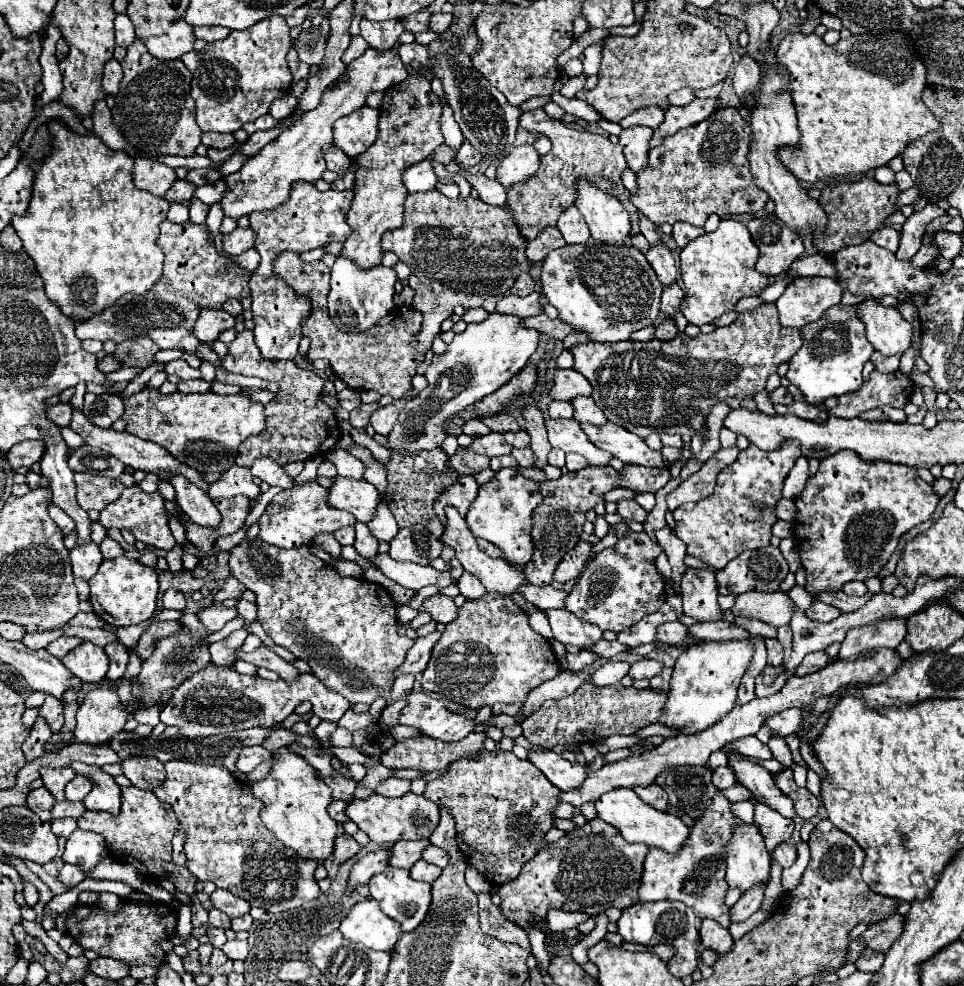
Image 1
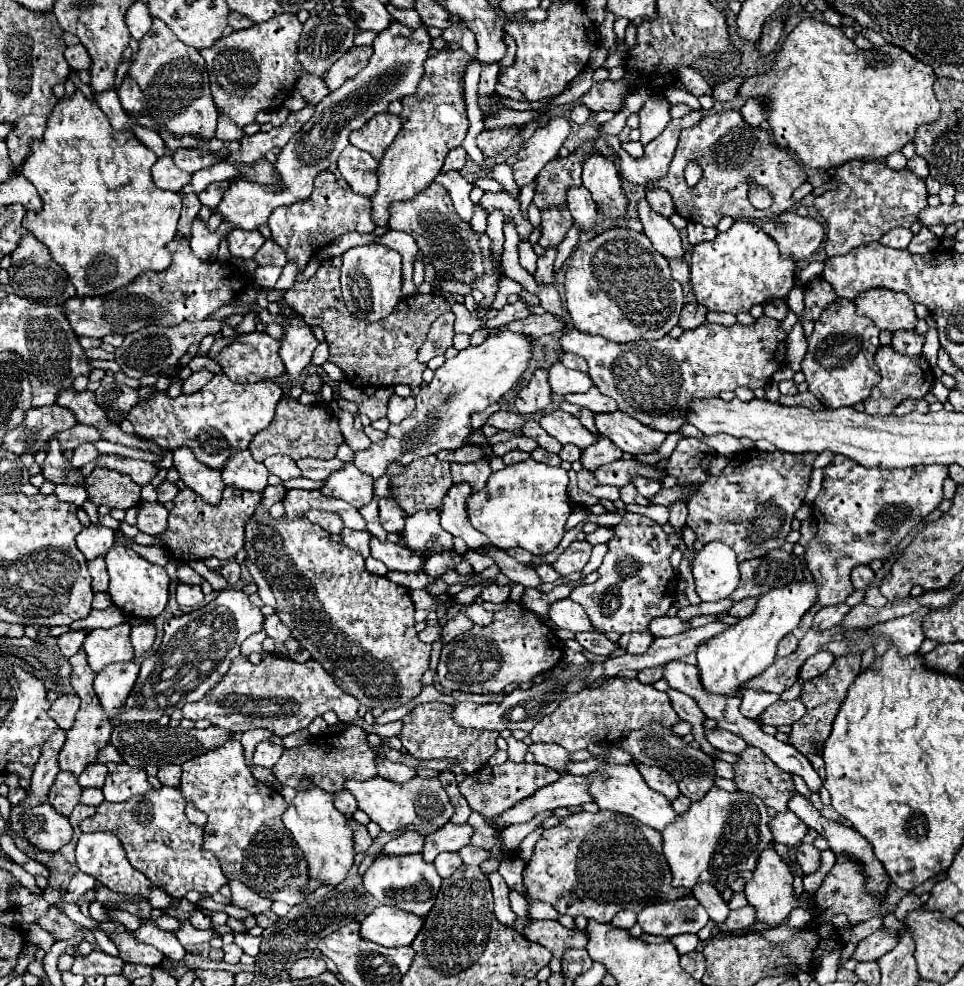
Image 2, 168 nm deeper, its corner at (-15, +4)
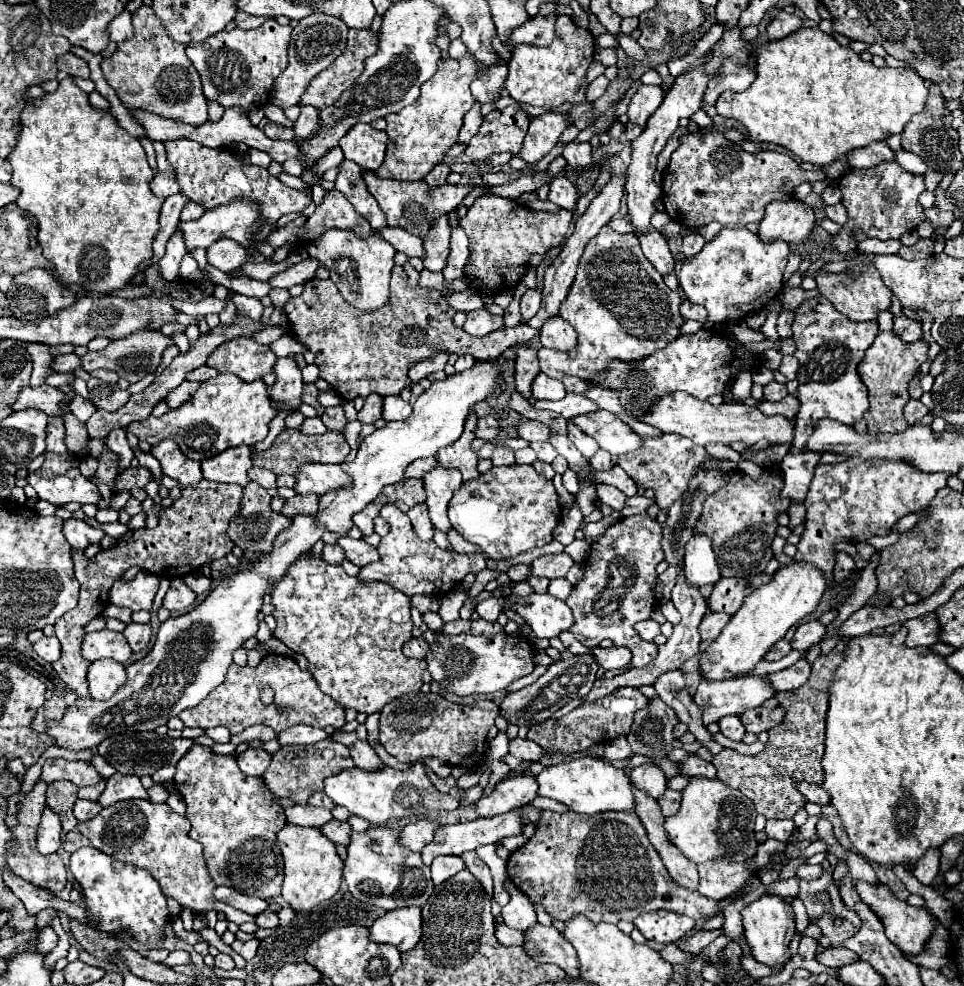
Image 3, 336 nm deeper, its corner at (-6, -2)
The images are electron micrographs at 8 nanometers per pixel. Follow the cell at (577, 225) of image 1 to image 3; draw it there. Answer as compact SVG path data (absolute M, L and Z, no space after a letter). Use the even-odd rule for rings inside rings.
M555 177L551 181L551 191L549 191L549 197L547 197L551 203L559 205L561 209L567 209L567 211L575 211L575 205L577 205L577 189L575 185L567 179L567 177Z

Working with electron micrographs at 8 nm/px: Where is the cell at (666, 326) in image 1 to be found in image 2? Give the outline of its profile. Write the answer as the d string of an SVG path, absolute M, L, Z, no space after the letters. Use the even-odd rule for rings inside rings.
M686 303L682 313L680 313L680 323L678 325L682 329L696 329L696 327L706 323L706 315L708 315L708 309L704 309L704 305Z

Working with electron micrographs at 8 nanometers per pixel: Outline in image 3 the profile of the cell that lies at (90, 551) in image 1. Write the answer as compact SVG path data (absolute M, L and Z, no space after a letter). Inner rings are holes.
M71 517L71 519L65 521L63 533L65 533L69 545L75 551L85 551L89 545L99 543L103 539L103 535L105 535L101 529L95 529L95 527L87 525L85 521L79 521L75 517Z

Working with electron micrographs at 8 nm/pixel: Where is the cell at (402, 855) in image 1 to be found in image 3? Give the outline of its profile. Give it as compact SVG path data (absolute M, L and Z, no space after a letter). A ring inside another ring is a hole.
M515 809L503 815L495 815L489 819L475 819L475 821L467 821L467 823L455 823L455 825L443 825L435 831L435 837L429 845L423 847L421 857L425 865L431 865L431 861L439 855L463 855L467 851L477 849L479 845L487 845L487 843L495 843L499 839L505 839L509 835L521 835L525 827L523 821L523 809Z

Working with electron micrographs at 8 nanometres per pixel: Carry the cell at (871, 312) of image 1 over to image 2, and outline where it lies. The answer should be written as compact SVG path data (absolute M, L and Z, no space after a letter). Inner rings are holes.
M868 289L856 299L856 313L868 317L880 329L902 331L916 327L914 303L906 293L896 293L890 289Z

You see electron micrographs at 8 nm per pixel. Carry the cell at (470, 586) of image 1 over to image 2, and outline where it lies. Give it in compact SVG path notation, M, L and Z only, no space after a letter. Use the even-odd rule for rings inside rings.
M488 585L482 591L482 599L490 603L506 603L510 599L510 587L508 585Z

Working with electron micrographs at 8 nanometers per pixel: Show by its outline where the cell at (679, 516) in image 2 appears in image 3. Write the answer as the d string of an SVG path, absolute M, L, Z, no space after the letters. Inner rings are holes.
M663 435L659 439L645 439L641 449L621 455L617 465L621 465L635 481L639 481L639 485L653 489L659 509L667 513L671 505L685 495L689 481L695 475L695 467L699 467L699 463L707 463L707 459L709 453L705 447L691 443L691 439L683 439L679 435Z

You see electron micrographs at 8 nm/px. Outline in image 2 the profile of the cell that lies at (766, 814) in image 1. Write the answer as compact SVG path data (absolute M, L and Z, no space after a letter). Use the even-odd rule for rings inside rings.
M792 811L786 813L778 813L772 819L772 835L774 841L786 845L786 847L794 847L798 843L802 843L802 837L808 833L806 823Z

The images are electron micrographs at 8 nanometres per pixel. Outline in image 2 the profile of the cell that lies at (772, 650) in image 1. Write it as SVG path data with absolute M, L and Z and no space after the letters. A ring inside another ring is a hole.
M794 635L784 637L784 639L780 641L780 645L778 645L778 657L786 657L786 655L794 653L796 647L798 647L798 639L796 639Z

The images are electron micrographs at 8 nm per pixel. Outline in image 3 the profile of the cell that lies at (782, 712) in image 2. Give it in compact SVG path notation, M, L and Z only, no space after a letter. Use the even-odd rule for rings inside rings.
M759 707L759 709L751 709L751 711L743 713L741 721L743 721L743 725L745 725L747 731L759 735L761 731L769 731L771 727L779 725L781 723L779 719L783 719L783 715L785 713L783 713L781 707L775 707L771 711L767 711L765 707Z

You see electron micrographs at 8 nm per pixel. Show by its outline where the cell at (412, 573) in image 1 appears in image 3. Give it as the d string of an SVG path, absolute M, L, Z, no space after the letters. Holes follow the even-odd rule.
M341 537L341 539L337 541L337 545L341 545L343 551L345 551L345 557L347 557L351 563L359 565L359 567L379 561L379 553L377 553L377 549L375 549L373 545L369 545L363 537L361 537L361 539Z

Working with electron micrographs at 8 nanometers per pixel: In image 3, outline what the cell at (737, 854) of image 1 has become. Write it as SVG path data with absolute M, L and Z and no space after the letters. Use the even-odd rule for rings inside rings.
M763 895L759 901L753 901L743 907L743 929L745 939L753 949L753 957L765 965L785 965L789 961L789 943L795 935L795 913L793 907L781 895Z

